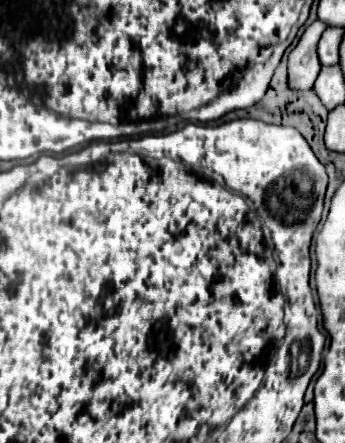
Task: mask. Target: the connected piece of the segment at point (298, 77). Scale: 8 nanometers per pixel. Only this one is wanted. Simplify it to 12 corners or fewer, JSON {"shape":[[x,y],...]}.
{"shape":[[326,23],[306,27],[288,55],[292,89],[310,89],[322,67],[316,45]]}

